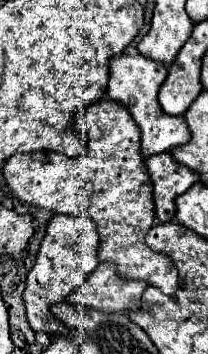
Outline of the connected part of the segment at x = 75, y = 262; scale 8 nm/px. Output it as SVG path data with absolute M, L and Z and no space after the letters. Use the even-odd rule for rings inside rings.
M57 214L51 218L35 266L27 274L27 288L23 294L27 320L35 332L41 330L49 336L67 332L63 322L49 312L49 306L63 302L71 290L79 288L89 278L89 274L93 274L93 270L99 264L97 248L99 248L99 234L91 218L67 216L67 214Z

